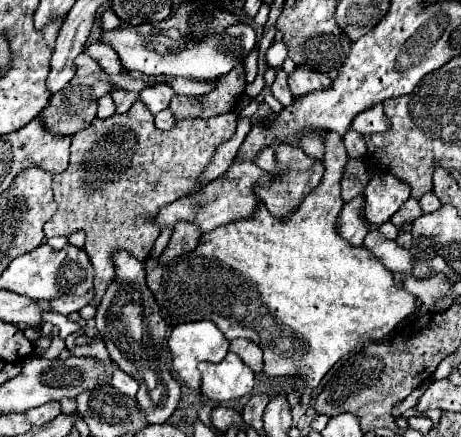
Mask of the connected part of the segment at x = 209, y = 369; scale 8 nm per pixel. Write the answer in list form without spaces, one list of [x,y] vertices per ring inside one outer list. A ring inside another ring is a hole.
[[[228,352],[220,364],[202,362],[198,370],[202,374],[202,394],[214,402],[242,398],[254,386],[254,372],[234,352]]]

